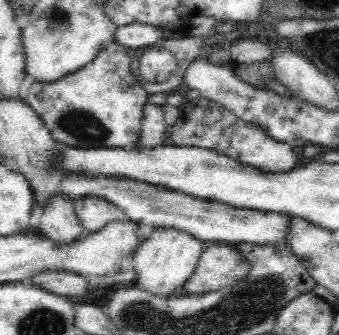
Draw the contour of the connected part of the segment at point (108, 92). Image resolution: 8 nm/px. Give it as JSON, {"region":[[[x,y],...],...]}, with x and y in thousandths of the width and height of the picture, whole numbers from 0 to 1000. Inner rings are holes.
{"region":[[[333,128],[298,149],[274,185],[177,242],[115,248],[77,227],[56,257],[50,290],[109,334],[150,406],[177,430],[233,442],[401,442],[416,427],[416,346],[437,310],[437,275],[410,254],[407,224],[383,200],[401,161],[401,146]]]}

